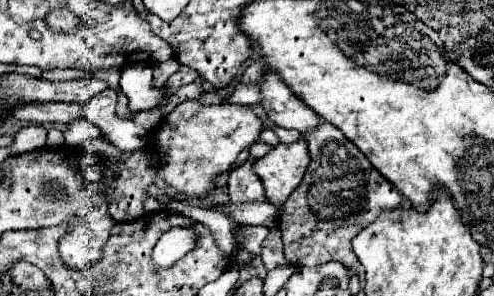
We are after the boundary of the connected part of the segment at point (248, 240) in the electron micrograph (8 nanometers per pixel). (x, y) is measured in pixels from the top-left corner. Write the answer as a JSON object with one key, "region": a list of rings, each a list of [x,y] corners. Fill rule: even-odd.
{"region":[[[239,226],[237,228],[237,236],[243,240],[241,246],[247,248],[253,256],[259,256],[261,254],[261,242],[265,240],[267,236],[267,228],[261,228],[261,226]]]}

